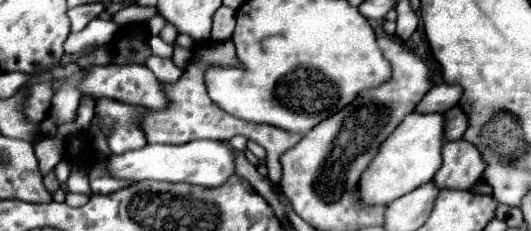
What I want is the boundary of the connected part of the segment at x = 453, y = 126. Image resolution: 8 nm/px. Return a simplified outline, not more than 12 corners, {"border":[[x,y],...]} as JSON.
{"border":[[455,106],[445,112],[445,140],[463,138],[469,116]]}

